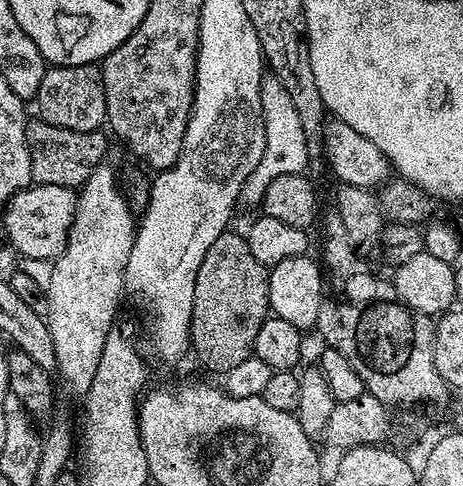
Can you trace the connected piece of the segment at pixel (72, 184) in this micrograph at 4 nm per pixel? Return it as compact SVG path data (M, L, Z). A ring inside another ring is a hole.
M30 119L25 125L25 137L31 158L33 184L80 189L81 185L87 182L87 178L91 178L93 171L106 159L103 133L101 130L95 132L63 130L63 126L51 126L51 122L46 120Z

